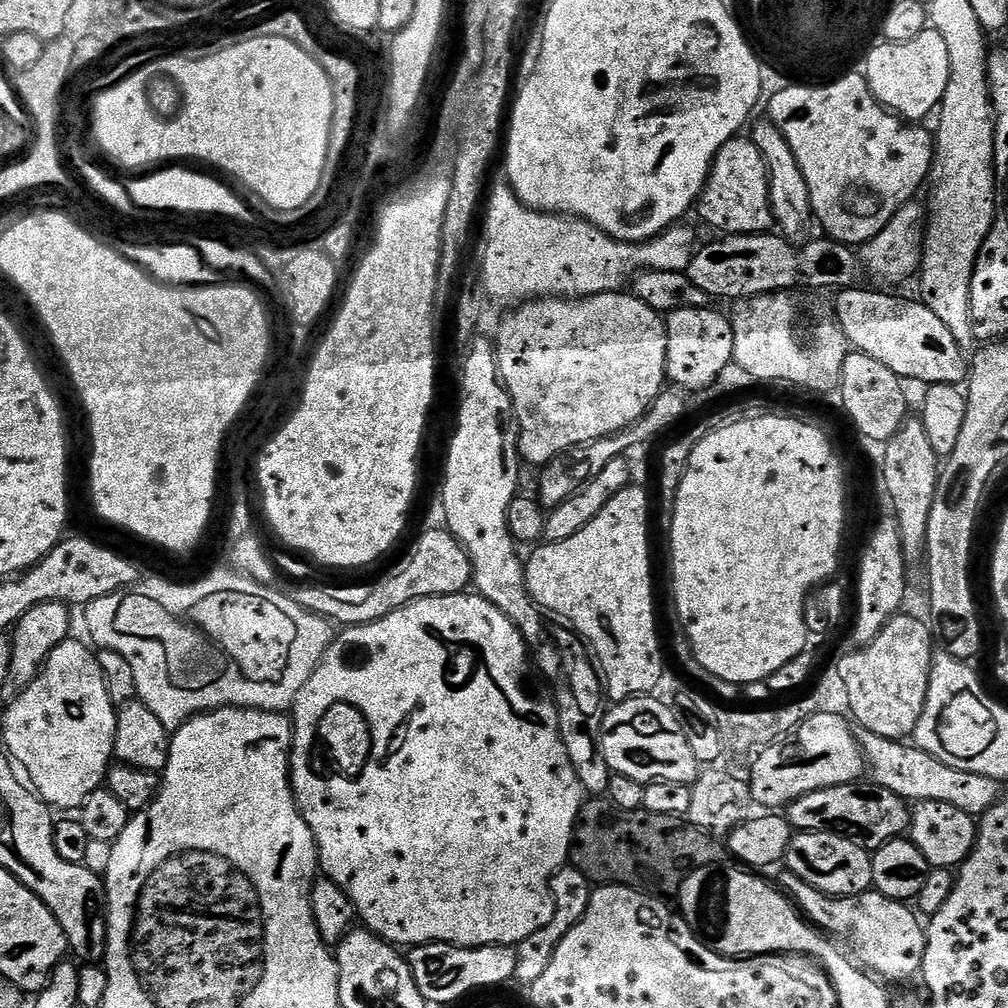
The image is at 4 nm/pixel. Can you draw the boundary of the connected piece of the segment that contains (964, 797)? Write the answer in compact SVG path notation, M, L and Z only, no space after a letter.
M863 730L856 732L856 740L864 751L864 763L870 773L871 783L898 794L906 802L946 802L979 818L1001 799L1001 781L986 774L970 774L970 770L954 770L954 766L938 762L938 758L926 754L926 750L917 748L915 743L882 738L878 734Z

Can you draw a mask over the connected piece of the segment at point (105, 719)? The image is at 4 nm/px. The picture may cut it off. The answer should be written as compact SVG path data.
M75 638L61 642L48 655L40 675L4 712L3 747L28 771L36 795L56 810L79 809L80 803L105 783L114 760L118 708L106 690L97 653L85 644Z

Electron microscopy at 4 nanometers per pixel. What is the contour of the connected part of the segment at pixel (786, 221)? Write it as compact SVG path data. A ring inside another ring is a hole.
M757 119L751 125L751 128L753 128L752 132L750 132L750 138L754 142L754 146L758 146L758 154L762 154L762 158L766 162L768 201L772 207L772 218L775 227L787 239L796 242L801 239L799 236L807 230L808 223L811 225L814 220L812 203L810 202L810 190L806 186L806 178L794 158L794 150L790 150L790 142L786 142L782 130L778 130L778 126L772 123L771 119L763 119L760 121Z

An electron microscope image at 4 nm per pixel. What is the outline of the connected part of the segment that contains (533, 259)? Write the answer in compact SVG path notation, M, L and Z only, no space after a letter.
M500 182L496 189L486 196L488 217L484 220L484 240L488 245L484 248L484 276L482 283L485 293L500 304L519 306L529 300L541 298L579 298L581 296L597 296L603 292L618 292L625 287L624 276L632 278L641 270L670 270L687 273L690 262L698 247L698 236L684 226L673 226L665 232L659 232L649 240L629 242L615 240L598 230L590 222L577 220L575 216L561 216L550 212L536 212L527 208L512 193L507 183Z

